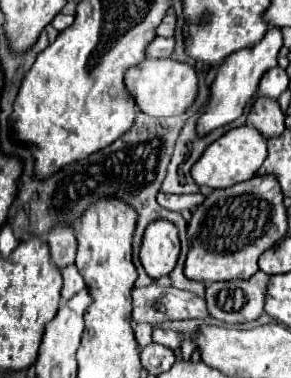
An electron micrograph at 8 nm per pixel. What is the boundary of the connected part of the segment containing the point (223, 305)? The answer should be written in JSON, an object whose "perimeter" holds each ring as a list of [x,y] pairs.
{"perimeter":[[[256,272],[248,280],[230,280],[208,284],[206,302],[210,316],[222,322],[250,322],[264,312],[266,286],[270,276]]]}

